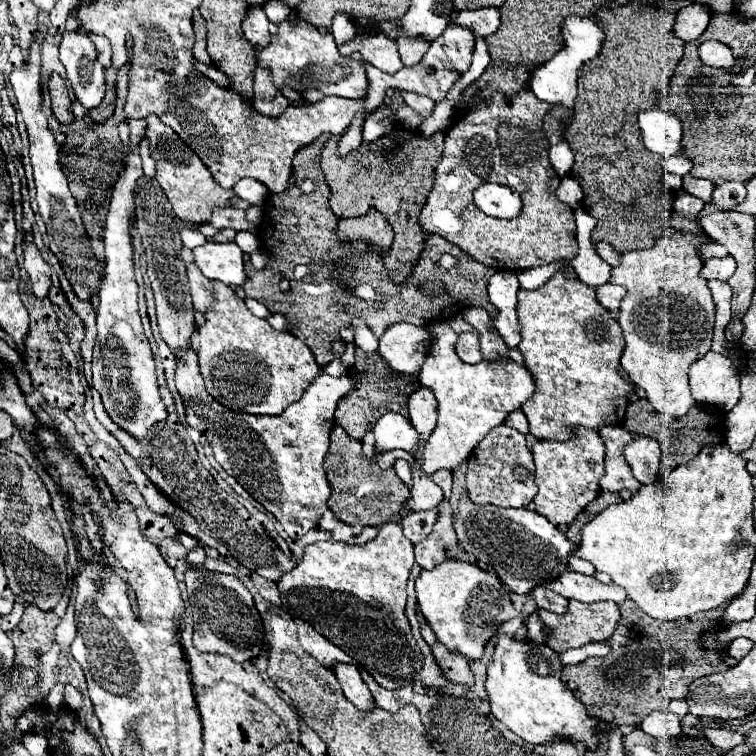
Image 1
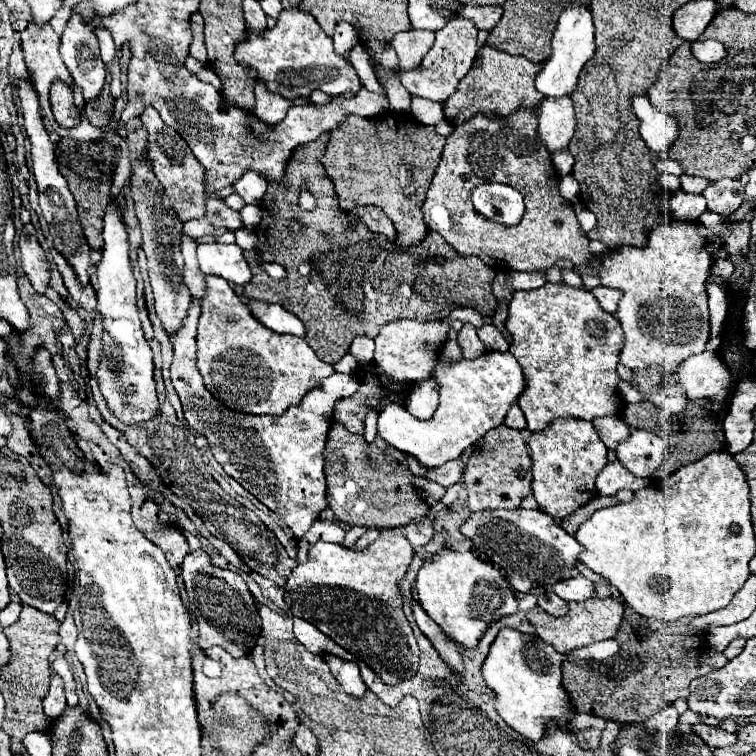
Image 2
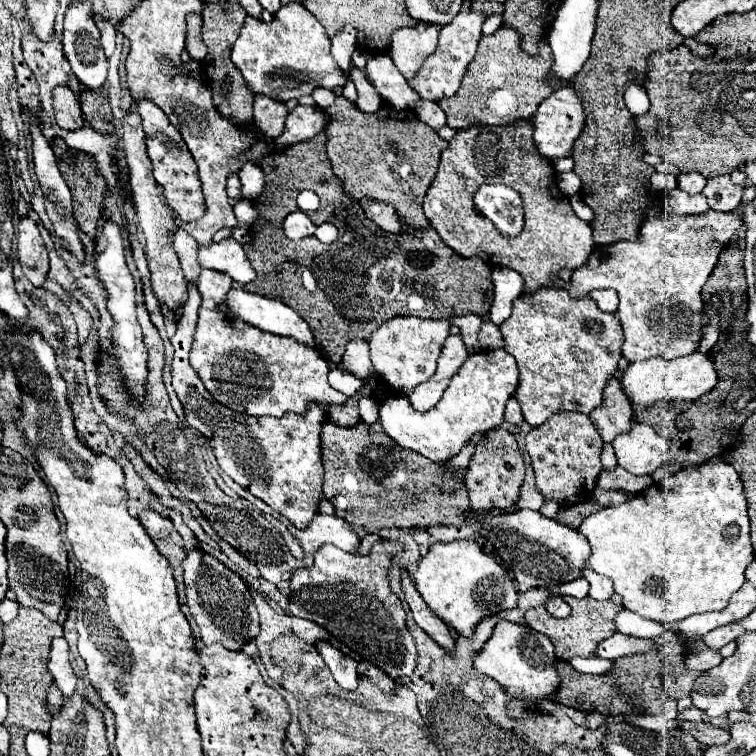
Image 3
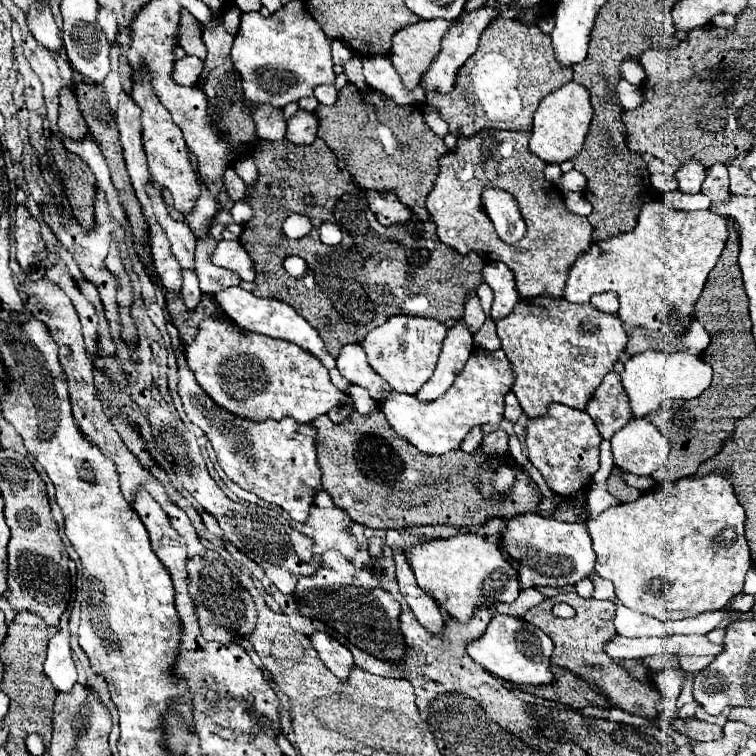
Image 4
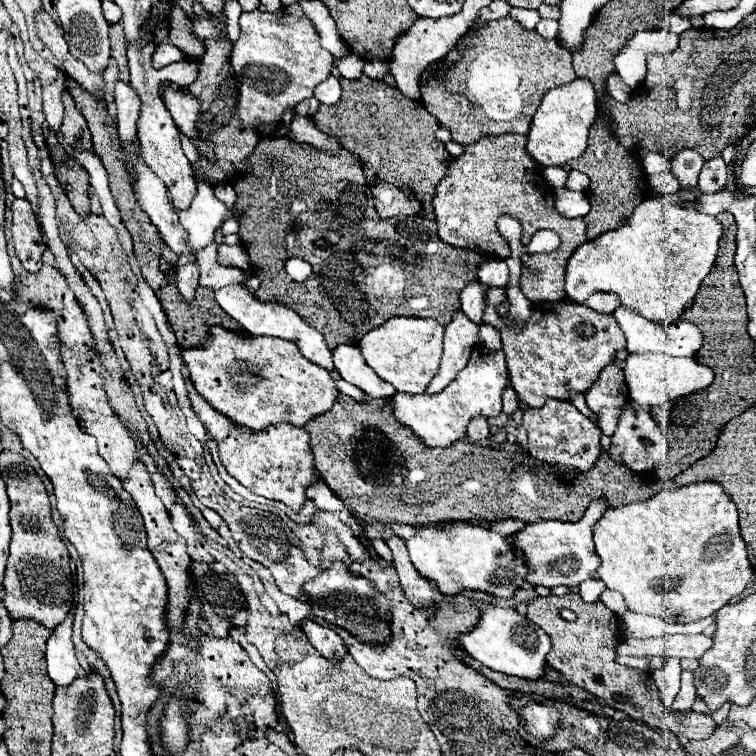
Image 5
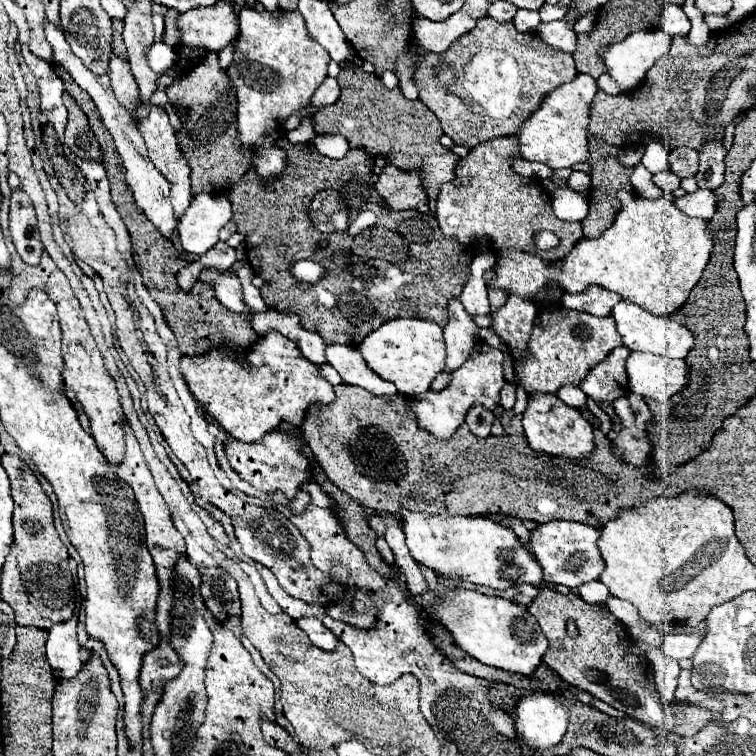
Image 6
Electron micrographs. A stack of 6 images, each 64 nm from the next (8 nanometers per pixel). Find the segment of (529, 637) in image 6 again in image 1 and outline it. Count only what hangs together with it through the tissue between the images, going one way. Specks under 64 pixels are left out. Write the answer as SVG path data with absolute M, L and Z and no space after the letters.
M510 634L498 636L486 678L486 692L490 696L492 714L530 744L546 744L558 736L568 740L574 738L596 750L596 734L600 732L596 728L596 718L588 716L586 708L560 682L560 672L560 656L546 644L514 640Z

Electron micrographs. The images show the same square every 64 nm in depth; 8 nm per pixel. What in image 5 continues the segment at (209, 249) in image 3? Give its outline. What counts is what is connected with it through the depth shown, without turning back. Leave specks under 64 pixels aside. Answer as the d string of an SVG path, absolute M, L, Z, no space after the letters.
M220 244L220 248L218 248L218 262L222 266L236 266L240 270L252 272L252 266L250 266L248 254L244 252L244 246L226 246L226 244Z

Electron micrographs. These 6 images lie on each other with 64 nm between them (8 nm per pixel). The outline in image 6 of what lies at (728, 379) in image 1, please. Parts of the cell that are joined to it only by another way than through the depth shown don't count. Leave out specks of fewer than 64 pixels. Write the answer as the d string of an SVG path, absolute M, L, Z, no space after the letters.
M632 352L626 360L628 388L642 398L670 400L686 384L686 362L656 356L652 352Z

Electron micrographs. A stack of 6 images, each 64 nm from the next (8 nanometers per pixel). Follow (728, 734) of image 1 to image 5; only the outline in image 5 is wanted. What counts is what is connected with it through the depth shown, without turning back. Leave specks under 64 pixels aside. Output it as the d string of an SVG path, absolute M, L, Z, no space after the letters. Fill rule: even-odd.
M570 592L566 596L538 596L534 602L528 604L526 616L538 624L552 640L552 650L548 652L546 660L548 666L564 674L574 686L584 688L586 692L594 694L596 698L604 700L610 708L626 712L630 718L644 722L652 728L666 728L674 732L682 740L702 740L712 734L716 728L710 714L684 710L684 712L672 712L668 710L662 700L660 692L652 680L652 674L638 668L620 666L616 662L616 646L624 640L618 624L618 616L608 610L600 600L586 604L580 594ZM568 608L576 614L576 622L570 624L560 616L560 610Z

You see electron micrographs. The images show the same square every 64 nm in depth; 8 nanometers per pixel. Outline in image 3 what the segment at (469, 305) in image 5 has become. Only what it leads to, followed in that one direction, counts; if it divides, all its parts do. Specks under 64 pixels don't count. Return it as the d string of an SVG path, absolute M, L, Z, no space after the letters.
M466 314L466 316L456 316L456 318L452 318L450 320L452 322L452 326L458 326L460 328L460 334L462 334L462 338L464 338L464 342L466 342L466 346L468 346L468 352L470 354L474 354L474 352L478 352L478 340L476 340L476 334L478 334L478 330L480 330L480 326L482 326L482 318L480 318L480 314Z

